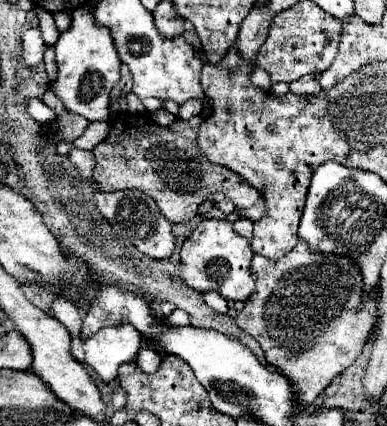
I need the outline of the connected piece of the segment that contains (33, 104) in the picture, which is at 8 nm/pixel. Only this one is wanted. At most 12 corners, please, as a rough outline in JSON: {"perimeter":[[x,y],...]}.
{"perimeter":[[29,100],[29,114],[43,126],[53,126],[55,112],[41,100]]}

